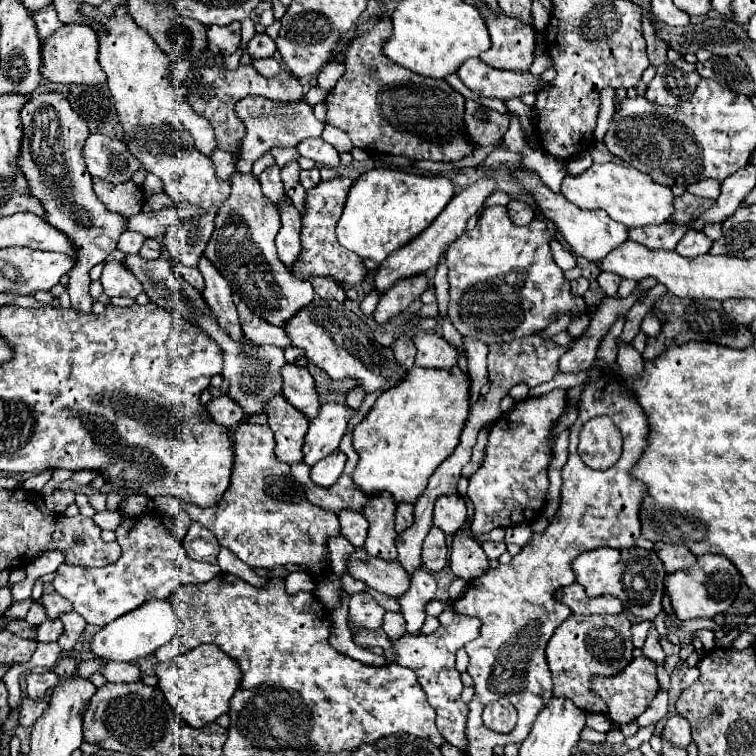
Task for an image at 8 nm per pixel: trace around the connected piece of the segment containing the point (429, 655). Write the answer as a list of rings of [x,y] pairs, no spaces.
[[[447,600],[447,608],[439,614],[439,628],[429,634],[429,636],[413,636],[407,634],[399,640],[393,642],[395,650],[397,650],[397,658],[395,662],[411,668],[423,688],[423,692],[427,694],[429,704],[435,708],[437,712],[437,730],[441,732],[441,736],[455,748],[459,748],[463,754],[467,754],[467,714],[469,708],[467,704],[461,700],[461,692],[463,692],[463,684],[459,678],[459,672],[455,670],[455,652],[459,648],[465,646],[465,642],[473,640],[479,636],[481,630],[481,620],[473,618],[473,616],[465,616],[465,614],[457,614],[453,608],[455,600]]]

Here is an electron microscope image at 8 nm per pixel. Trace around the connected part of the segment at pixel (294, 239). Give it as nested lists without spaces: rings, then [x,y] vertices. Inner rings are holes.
[[[285,198],[285,208],[279,208],[279,214],[281,214],[281,230],[277,234],[279,260],[287,268],[293,268],[297,256],[301,254],[301,216],[291,206],[289,198]]]

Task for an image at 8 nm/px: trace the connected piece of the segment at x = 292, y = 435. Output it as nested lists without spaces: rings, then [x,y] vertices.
[[[273,396],[267,404],[269,428],[275,434],[275,456],[285,464],[303,462],[303,444],[309,420],[303,412],[297,412],[283,396]]]

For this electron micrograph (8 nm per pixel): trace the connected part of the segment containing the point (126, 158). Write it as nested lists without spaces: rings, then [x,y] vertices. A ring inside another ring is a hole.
[[[91,134],[87,138],[83,158],[91,176],[97,176],[111,184],[129,182],[141,168],[141,162],[121,140],[113,140],[101,134]]]

